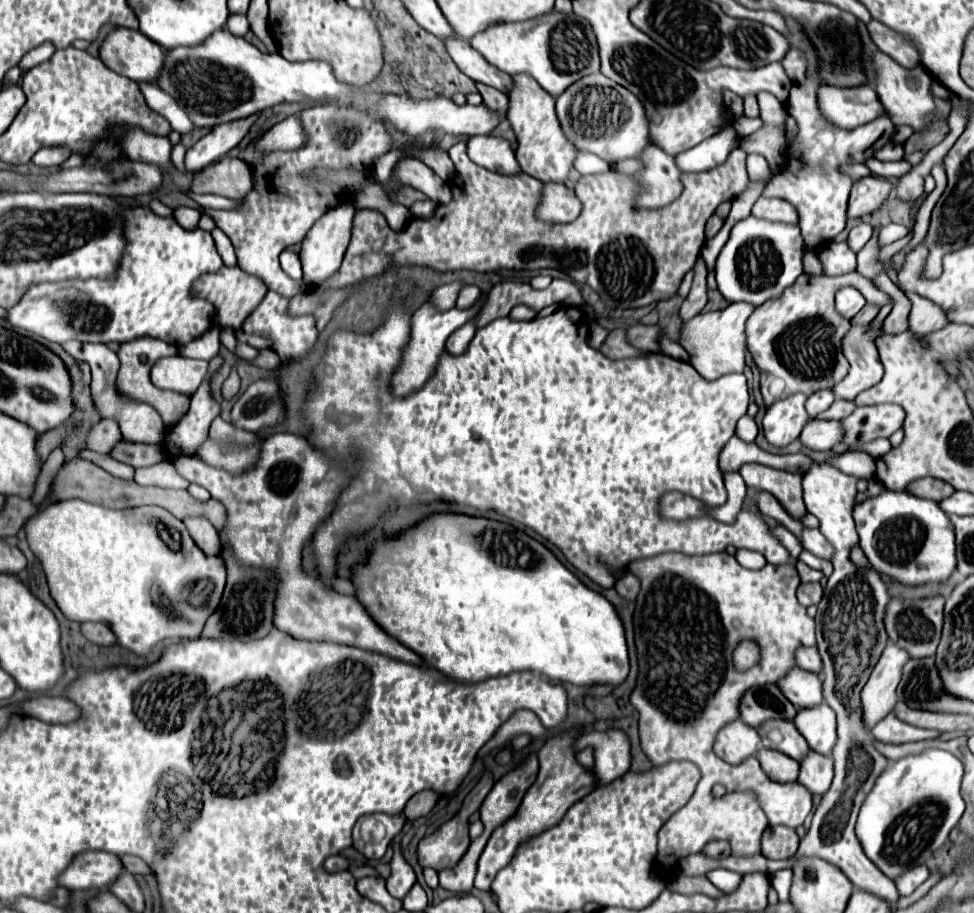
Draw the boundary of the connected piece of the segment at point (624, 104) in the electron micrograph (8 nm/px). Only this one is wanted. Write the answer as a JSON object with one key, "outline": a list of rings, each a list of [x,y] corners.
{"outline":[[[590,74],[570,84],[556,98],[556,114],[566,138],[580,152],[592,152],[610,164],[638,156],[650,142],[640,100],[602,74]]]}

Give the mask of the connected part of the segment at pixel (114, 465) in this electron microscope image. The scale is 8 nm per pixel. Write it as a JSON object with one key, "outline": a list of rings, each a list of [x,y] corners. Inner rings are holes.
{"outline":[[[82,450],[79,456],[83,459],[90,460],[96,465],[106,470],[113,476],[118,476],[118,478],[124,478],[124,480],[134,480],[134,468],[132,466],[126,466],[122,464],[108,454],[100,454],[90,450]]]}

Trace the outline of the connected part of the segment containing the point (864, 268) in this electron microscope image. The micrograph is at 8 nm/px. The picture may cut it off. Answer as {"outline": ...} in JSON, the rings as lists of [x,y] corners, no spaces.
{"outline":[[[879,228],[874,229],[871,239],[858,252],[858,272],[866,278],[876,278],[880,272],[884,272],[883,264],[878,260],[880,246],[878,246]]]}

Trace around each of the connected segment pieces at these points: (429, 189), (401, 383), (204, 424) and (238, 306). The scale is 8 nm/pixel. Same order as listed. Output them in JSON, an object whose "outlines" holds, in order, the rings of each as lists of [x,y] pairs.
{"outlines":[[[[404,160],[404,162],[400,162],[396,166],[394,174],[404,184],[410,184],[410,186],[418,188],[420,192],[424,192],[436,204],[444,204],[446,200],[450,200],[450,188],[448,188],[448,184],[440,176],[436,176],[420,160]]],[[[482,298],[468,310],[452,308],[452,310],[442,312],[442,310],[434,308],[432,302],[424,302],[414,312],[414,316],[412,316],[412,336],[410,336],[410,344],[406,346],[406,360],[402,362],[398,376],[394,376],[394,392],[398,392],[398,396],[404,396],[406,392],[414,392],[414,388],[420,388],[430,378],[430,372],[434,372],[434,364],[438,362],[438,356],[444,350],[448,336],[456,328],[460,328],[466,320],[470,320],[478,312],[480,304],[482,304]]],[[[216,356],[210,360],[210,372],[198,392],[190,398],[190,410],[184,418],[170,430],[166,448],[170,454],[194,454],[196,448],[208,438],[208,428],[212,420],[220,414],[220,406],[210,396],[210,376],[222,366],[222,358]]],[[[224,266],[216,274],[202,276],[202,280],[198,280],[198,284],[194,284],[194,292],[202,298],[212,300],[212,304],[216,306],[216,316],[218,316],[220,326],[232,326],[236,330],[238,326],[242,326],[246,316],[260,304],[262,296],[268,292],[268,288],[262,286],[260,280],[246,276],[246,272],[242,272],[240,268],[226,268]]]]}

